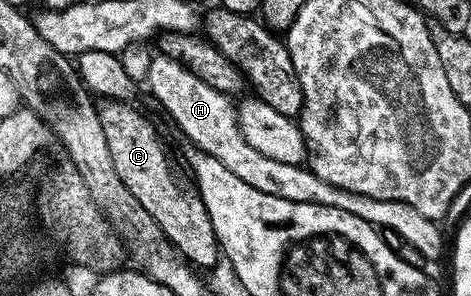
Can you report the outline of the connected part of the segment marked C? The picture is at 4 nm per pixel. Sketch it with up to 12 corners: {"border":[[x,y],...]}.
{"border":[[99,105],[126,190],[197,269],[221,263],[210,214],[172,173],[156,128]]}

